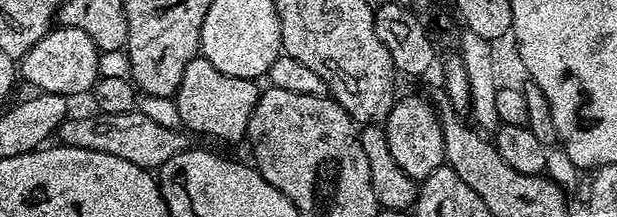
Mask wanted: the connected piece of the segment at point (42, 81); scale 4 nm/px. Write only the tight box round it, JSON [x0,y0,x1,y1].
[20,25,99,95]

